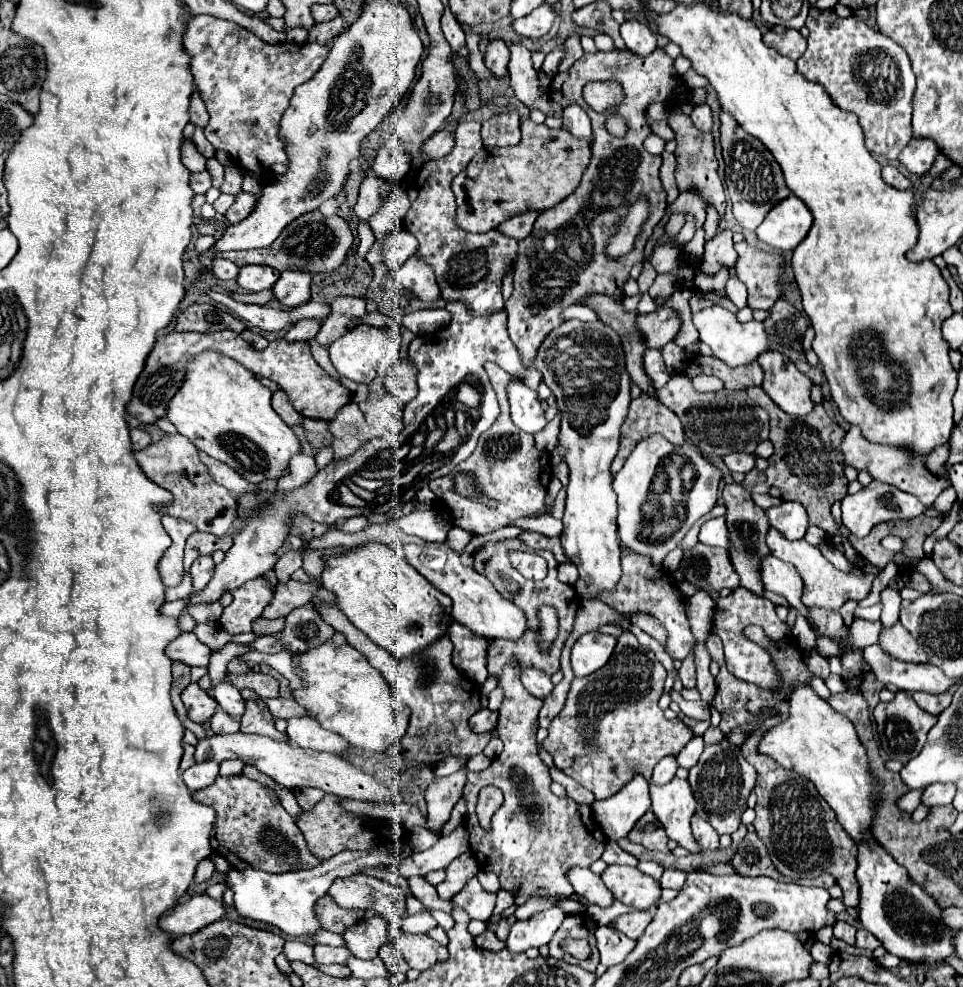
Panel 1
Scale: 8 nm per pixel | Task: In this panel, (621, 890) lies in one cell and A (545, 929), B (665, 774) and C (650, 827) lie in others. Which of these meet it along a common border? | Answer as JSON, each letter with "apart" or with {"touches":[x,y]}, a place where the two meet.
{"A":"apart","B":"apart","C":"apart"}

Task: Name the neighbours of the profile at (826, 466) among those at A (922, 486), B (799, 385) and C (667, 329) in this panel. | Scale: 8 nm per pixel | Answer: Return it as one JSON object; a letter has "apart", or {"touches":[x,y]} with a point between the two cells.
{"A":{"touches":[842,455]},"B":{"touches":[781,408]},"C":"apart"}

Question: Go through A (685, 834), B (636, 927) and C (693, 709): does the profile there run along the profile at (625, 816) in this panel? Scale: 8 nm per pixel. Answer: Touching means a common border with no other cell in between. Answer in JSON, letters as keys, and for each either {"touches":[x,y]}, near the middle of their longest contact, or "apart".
{"A":{"touches":[649,796]},"B":"apart","C":"apart"}

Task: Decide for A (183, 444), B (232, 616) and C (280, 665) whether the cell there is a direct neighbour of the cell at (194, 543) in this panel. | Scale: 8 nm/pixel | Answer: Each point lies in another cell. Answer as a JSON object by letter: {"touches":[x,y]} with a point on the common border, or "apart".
{"A":{"touches":[224,534]},"B":"apart","C":"apart"}

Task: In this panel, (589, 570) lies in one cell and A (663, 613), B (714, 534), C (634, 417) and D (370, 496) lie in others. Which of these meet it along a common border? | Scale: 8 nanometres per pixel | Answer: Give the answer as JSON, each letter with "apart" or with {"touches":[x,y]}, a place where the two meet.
{"A":{"touches":[619,579]},"B":"apart","C":{"touches":[619,439]},"D":{"touches":[539,372]}}

